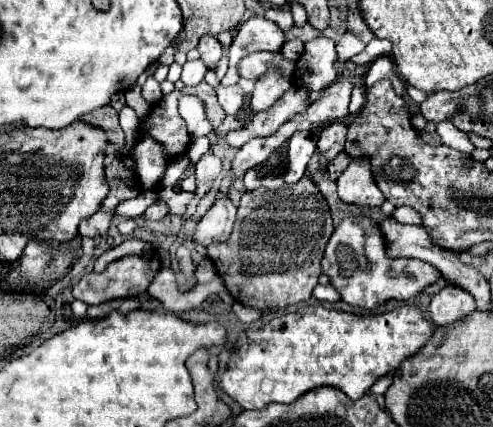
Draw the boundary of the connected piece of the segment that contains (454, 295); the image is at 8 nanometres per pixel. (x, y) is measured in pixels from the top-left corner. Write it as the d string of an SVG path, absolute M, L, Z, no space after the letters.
M446 285L430 303L430 319L436 325L450 325L462 317L466 317L470 311L476 309L474 297L470 293Z

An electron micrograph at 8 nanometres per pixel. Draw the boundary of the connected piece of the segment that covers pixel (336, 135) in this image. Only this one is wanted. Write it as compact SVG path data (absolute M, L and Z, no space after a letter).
M330 123L322 129L320 137L318 137L318 151L320 151L320 169L326 171L330 161L344 151L344 143L346 143L346 133L348 133L348 127L344 123Z

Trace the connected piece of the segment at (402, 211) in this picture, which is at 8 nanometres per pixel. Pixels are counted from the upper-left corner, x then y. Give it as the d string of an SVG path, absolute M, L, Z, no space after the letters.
M396 207L396 211L394 211L394 219L400 221L400 223L422 225L422 217L420 217L412 207Z

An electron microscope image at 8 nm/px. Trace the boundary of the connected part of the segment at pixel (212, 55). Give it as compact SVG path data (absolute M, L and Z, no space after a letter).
M204 35L198 43L198 51L200 51L200 59L206 63L208 69L214 69L222 57L222 45L218 43L216 37Z

